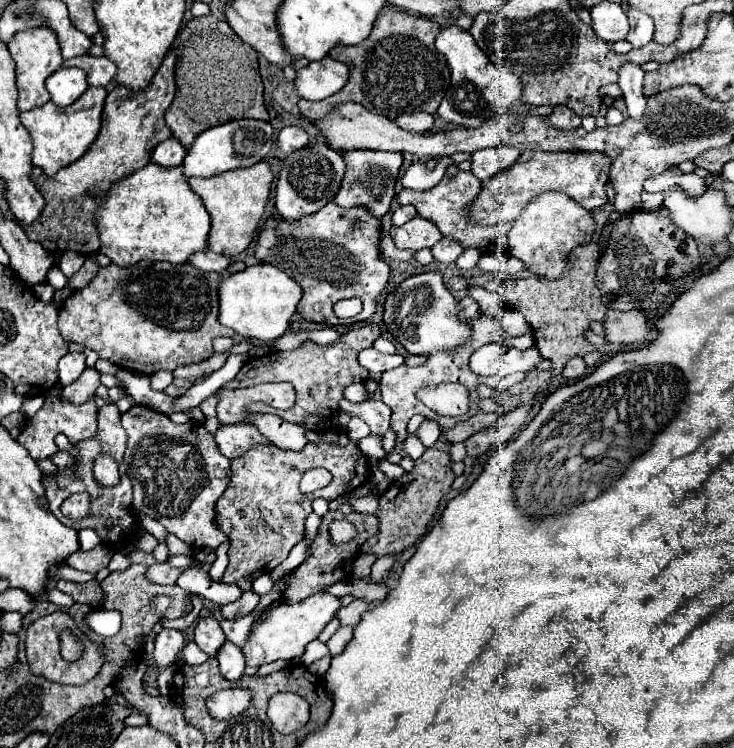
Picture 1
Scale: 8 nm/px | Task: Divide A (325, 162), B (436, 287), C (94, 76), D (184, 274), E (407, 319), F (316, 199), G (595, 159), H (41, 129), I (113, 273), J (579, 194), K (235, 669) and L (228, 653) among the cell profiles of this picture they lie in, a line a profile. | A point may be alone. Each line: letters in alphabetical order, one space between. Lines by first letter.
A F
B E
C
D I
G J
H
K L

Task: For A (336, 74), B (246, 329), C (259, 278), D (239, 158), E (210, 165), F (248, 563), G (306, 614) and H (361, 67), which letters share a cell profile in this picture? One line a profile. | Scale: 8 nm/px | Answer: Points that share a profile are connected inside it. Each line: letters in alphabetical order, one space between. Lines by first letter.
A
B C
D E
F
G
H

